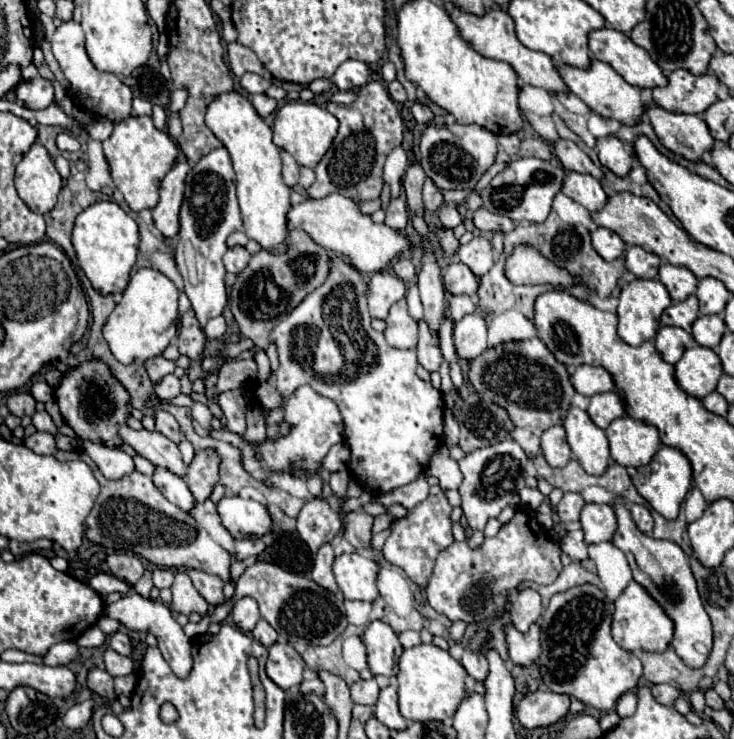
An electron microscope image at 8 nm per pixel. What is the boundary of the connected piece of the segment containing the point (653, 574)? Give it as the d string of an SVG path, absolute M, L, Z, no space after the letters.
M623 502L613 504L615 516L617 516L617 530L613 536L613 544L625 554L635 582L645 586L645 590L665 608L669 618L675 622L675 634L671 648L677 652L677 656L689 666L689 668L703 668L711 646L713 646L713 636L711 636L711 620L701 604L699 592L695 578L689 568L689 558L685 552L669 540L655 540L639 532L639 528L633 524L631 512L623 506Z

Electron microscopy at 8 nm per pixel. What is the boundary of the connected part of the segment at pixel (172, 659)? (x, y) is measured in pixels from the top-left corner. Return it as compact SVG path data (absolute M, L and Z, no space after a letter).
M131 588L127 594L123 594L123 598L119 598L117 602L113 602L113 604L109 604L109 606L105 608L105 616L119 620L119 622L125 624L129 630L155 634L157 640L159 640L159 644L161 644L161 654L163 654L163 658L169 662L171 670L173 670L177 676L187 676L187 674L189 674L189 670L191 670L191 666L193 666L191 652L189 652L189 648L191 648L189 638L185 636L183 628L175 622L171 610L169 610L163 602L155 602L155 600L151 600L151 598L145 598L145 596L137 594L137 592Z

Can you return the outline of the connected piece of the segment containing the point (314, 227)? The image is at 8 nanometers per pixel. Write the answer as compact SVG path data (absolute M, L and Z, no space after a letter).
M337 194L321 198L321 200L309 198L301 204L291 206L287 212L287 228L305 230L315 244L323 246L329 252L347 256L359 272L367 272L367 274L383 270L397 254L409 248L409 242L405 236L401 236L397 230L385 224L373 224L369 216L359 212L359 206L353 200L345 196L337 196Z

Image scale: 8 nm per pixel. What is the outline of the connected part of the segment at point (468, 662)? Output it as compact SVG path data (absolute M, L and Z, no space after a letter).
M467 648L463 652L463 658L461 658L461 664L463 668L469 672L469 676L477 678L477 680L483 680L489 672L489 666L487 666L487 658L483 652L473 652L471 648Z

